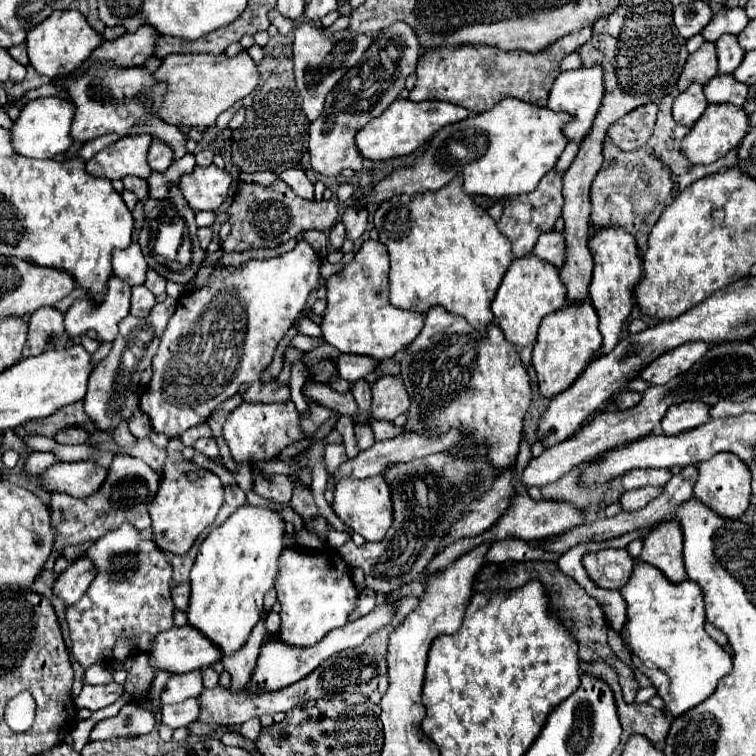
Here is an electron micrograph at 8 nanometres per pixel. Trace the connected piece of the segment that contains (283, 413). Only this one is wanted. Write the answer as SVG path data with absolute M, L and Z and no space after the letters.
M292 401L286 403L242 403L236 407L224 423L224 441L236 463L270 461L282 449L304 439L298 425L298 411Z

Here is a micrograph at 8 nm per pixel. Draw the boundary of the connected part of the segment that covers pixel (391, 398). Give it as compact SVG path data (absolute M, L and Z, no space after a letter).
M386 375L372 385L372 417L394 421L410 407L410 395L398 375Z

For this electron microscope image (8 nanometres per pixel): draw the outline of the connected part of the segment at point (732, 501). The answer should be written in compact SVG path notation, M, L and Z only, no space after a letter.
M732 453L714 455L708 461L698 463L698 481L694 485L694 497L714 509L724 519L738 519L750 507L750 471Z

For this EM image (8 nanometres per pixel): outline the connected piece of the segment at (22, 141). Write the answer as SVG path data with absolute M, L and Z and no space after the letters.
M42 97L26 103L22 109L18 121L12 127L12 145L20 155L26 157L38 157L38 159L48 159L54 157L56 153L64 153L70 149L74 143L70 135L70 125L74 119L74 103L62 97Z

